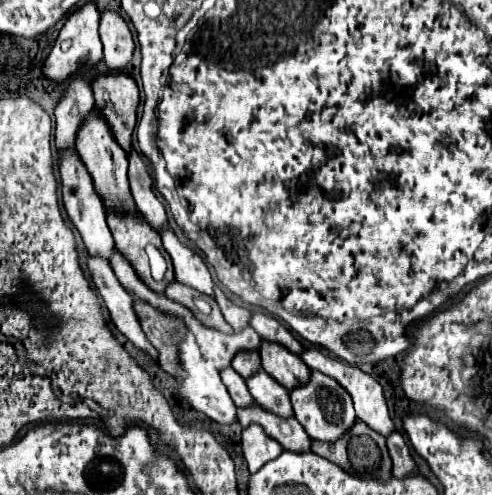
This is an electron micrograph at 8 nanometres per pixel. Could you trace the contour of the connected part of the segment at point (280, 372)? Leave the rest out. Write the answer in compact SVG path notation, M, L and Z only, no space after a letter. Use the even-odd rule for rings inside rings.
M264 342L260 348L260 358L264 372L268 372L286 390L304 386L310 380L310 368L304 366L302 358L274 342Z

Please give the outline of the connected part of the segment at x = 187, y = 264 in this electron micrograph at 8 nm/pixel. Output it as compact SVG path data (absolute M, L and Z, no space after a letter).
M166 230L162 234L162 242L164 242L164 248L174 262L176 280L184 286L192 286L200 294L214 298L212 276L210 276L204 260L196 254L196 250L190 248L188 244L182 244L172 230Z

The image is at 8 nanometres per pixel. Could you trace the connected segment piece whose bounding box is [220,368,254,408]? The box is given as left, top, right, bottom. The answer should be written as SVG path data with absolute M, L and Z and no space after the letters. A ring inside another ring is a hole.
M228 368L228 370L222 370L220 376L222 376L222 382L224 382L224 386L228 388L228 392L230 392L230 396L232 396L232 400L234 400L236 406L244 408L244 406L252 406L252 404L254 404L254 398L250 396L244 378L240 378L240 376L238 376L236 372L232 372L230 368Z

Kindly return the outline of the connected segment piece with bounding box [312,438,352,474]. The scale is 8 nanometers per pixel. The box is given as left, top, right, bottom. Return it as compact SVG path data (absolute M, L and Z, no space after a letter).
M342 438L340 442L312 442L312 452L338 464L342 470L352 474L352 464L348 460L348 438Z

